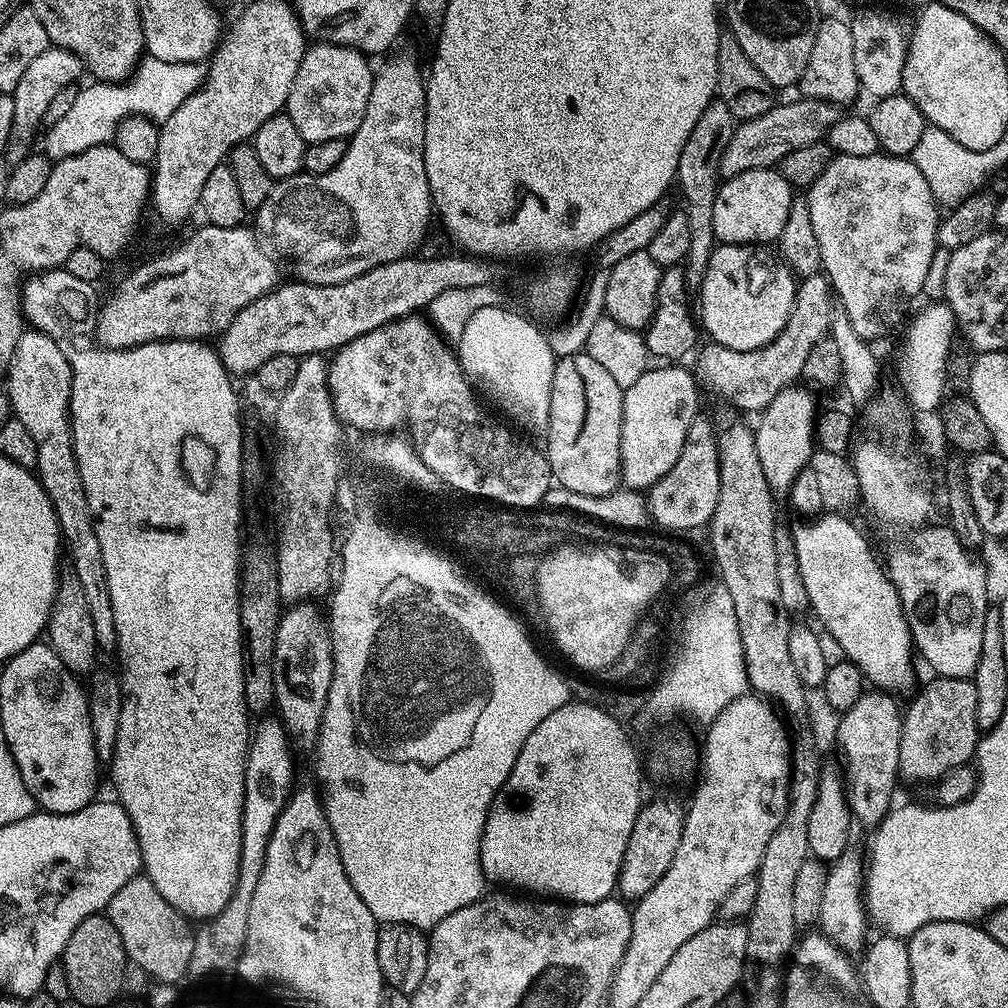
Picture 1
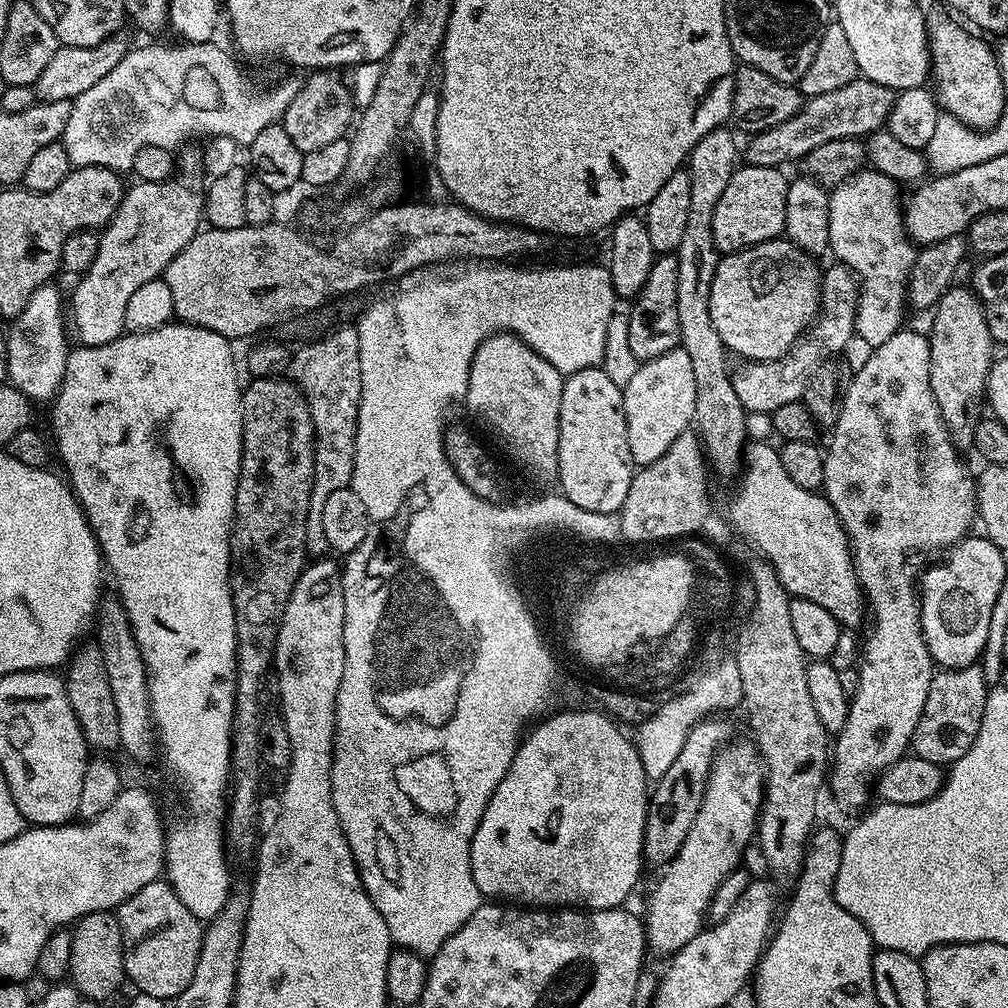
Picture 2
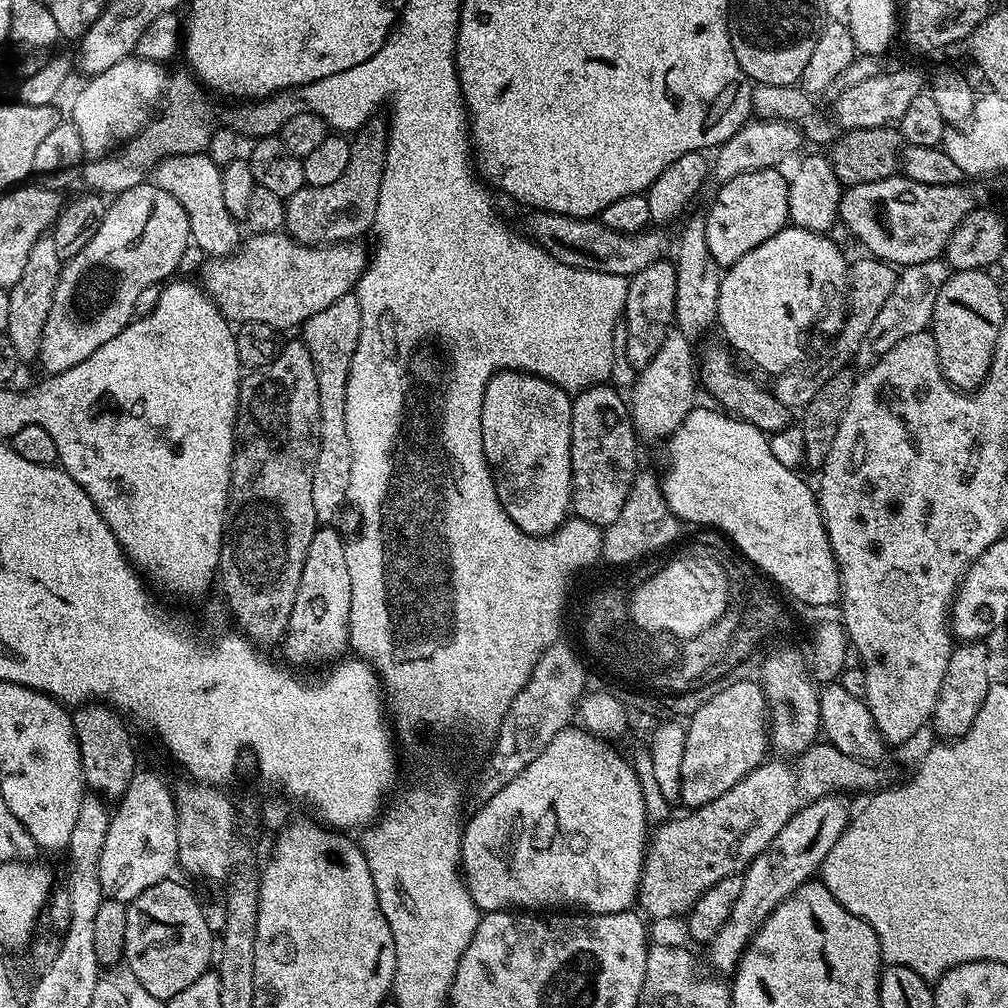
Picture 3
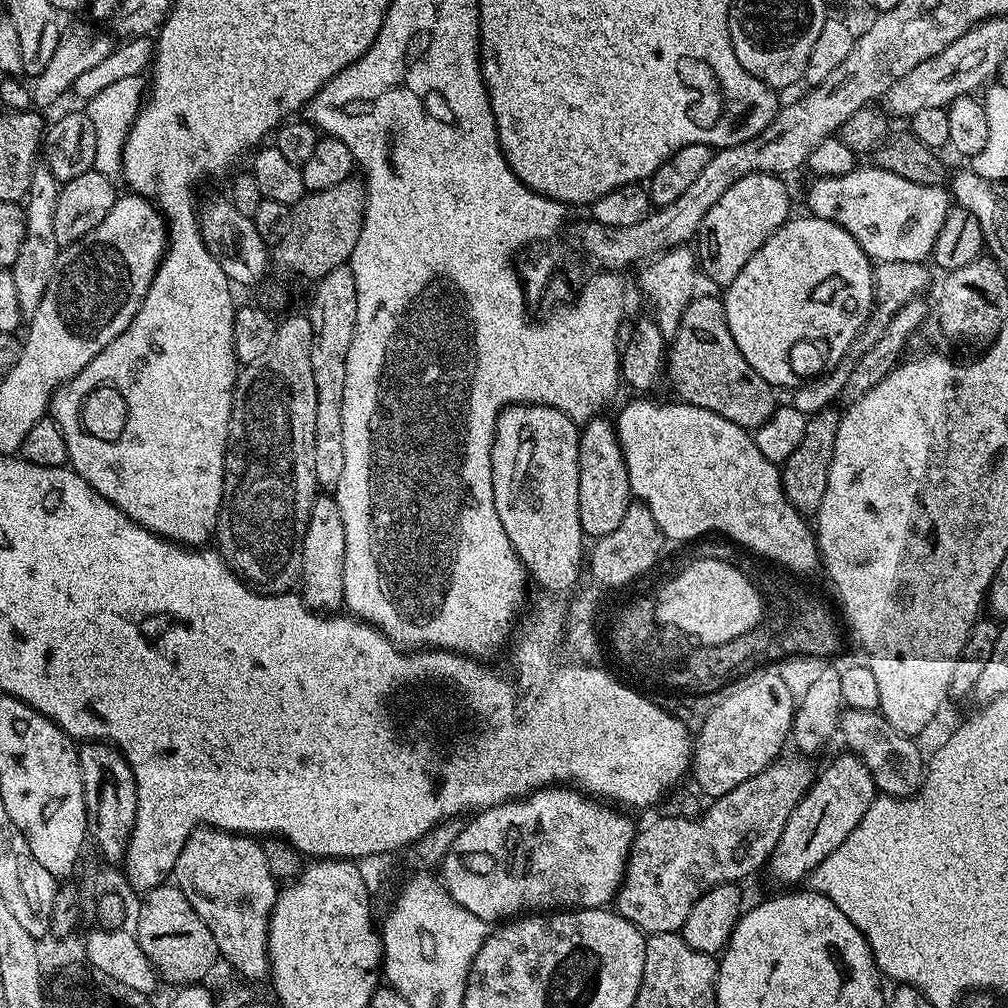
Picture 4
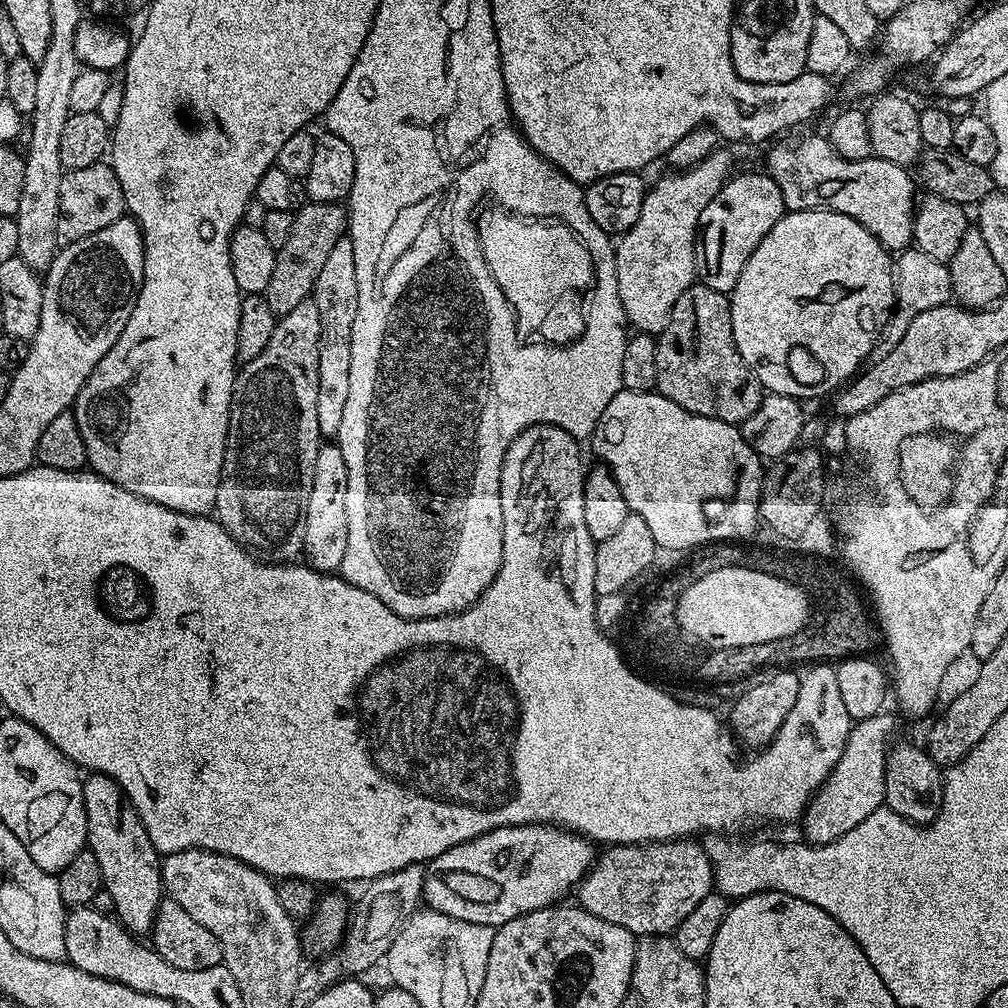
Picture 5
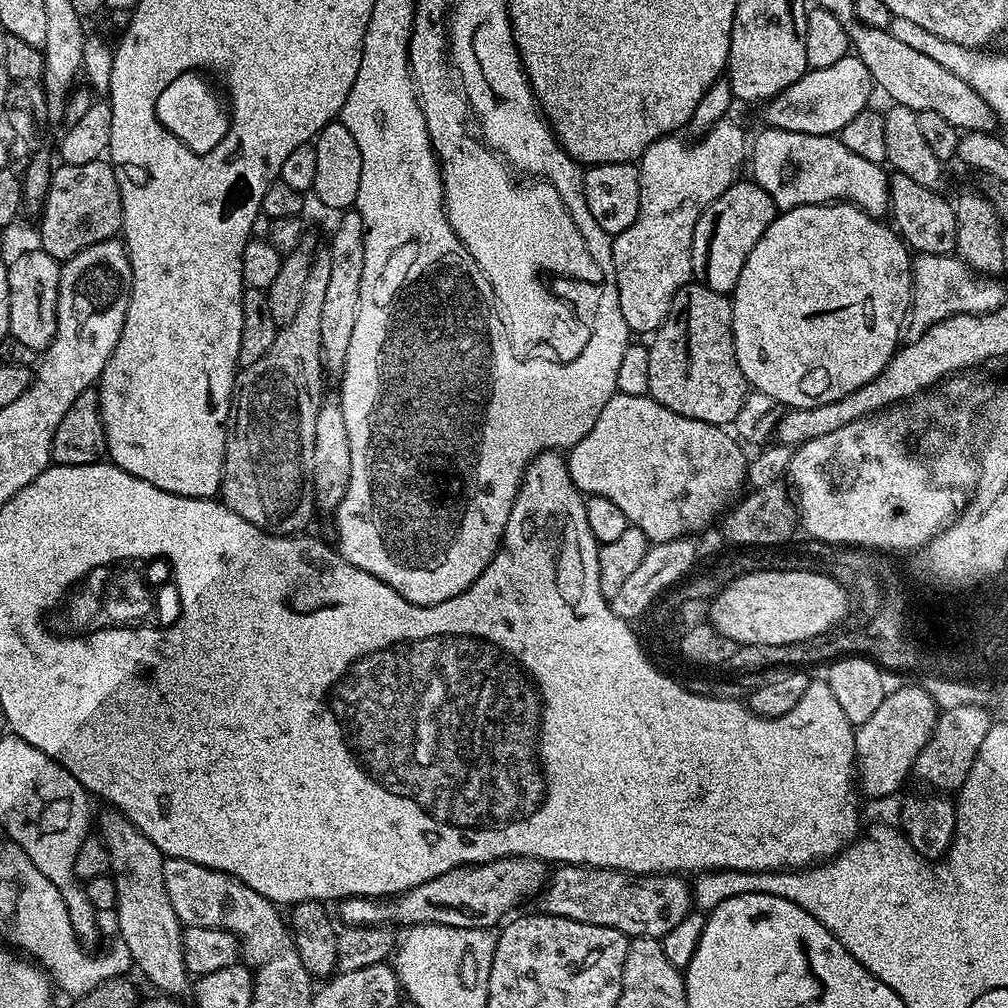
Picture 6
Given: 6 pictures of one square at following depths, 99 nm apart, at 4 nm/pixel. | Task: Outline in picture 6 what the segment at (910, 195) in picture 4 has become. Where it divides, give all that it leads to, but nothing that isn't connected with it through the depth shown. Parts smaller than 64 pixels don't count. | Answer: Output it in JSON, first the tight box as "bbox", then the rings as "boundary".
{"bbox":[750,127,892,218],"boundary":[[[765,127],[764,132],[760,132],[750,144],[750,168],[752,164],[752,173],[750,173],[751,179],[758,186],[762,186],[762,190],[766,190],[766,194],[770,194],[770,198],[776,203],[777,209],[787,210],[789,208],[797,208],[803,204],[834,204],[837,202],[843,202],[846,204],[854,204],[857,208],[860,208],[866,214],[875,216],[877,218],[884,218],[889,215],[890,205],[892,203],[892,194],[888,191],[888,182],[890,179],[889,173],[884,173],[885,170],[881,165],[870,162],[866,158],[862,158],[862,154],[854,154],[854,150],[848,149],[846,146],[842,146],[839,135],[834,136],[819,136],[818,134],[802,134],[801,132],[795,132],[794,130],[778,130],[777,128]]]}

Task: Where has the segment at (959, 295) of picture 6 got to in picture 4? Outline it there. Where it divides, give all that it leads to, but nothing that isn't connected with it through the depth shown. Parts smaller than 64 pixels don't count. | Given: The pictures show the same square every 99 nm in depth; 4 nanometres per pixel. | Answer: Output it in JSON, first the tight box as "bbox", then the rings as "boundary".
{"bbox":[790,262,932,417],"boundary":[[[879,262],[873,267],[876,299],[872,316],[865,324],[864,331],[849,346],[844,357],[831,365],[833,367],[832,372],[825,371],[815,378],[805,379],[801,383],[804,385],[797,390],[796,397],[790,400],[791,407],[797,408],[803,416],[812,417],[816,412],[837,403],[839,395],[846,387],[846,382],[849,381],[850,373],[852,373],[855,364],[860,362],[861,356],[870,346],[874,346],[874,342],[878,342],[882,338],[890,318],[894,318],[894,314],[898,314],[898,310],[905,308],[911,300],[925,295],[924,291],[927,290],[928,283],[932,280],[927,267],[929,268],[929,265],[924,262]]]}

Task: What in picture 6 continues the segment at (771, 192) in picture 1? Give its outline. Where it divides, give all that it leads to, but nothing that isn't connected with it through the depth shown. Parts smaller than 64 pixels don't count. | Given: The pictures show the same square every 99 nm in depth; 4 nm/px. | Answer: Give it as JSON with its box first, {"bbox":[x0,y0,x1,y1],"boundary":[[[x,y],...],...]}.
{"bbox":[692,178,778,294],"boundary":[[[740,178],[731,184],[698,218],[692,235],[692,275],[710,290],[731,294],[736,288],[738,274],[746,266],[750,250],[766,234],[770,222],[778,215],[776,203],[751,179]]]}

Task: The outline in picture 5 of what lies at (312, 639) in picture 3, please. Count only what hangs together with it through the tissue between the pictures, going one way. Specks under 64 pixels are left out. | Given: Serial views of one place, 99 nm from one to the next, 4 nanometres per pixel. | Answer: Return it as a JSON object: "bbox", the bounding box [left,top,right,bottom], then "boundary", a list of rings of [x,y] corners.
{"bbox":[303,443,348,573],"boundary":[[[321,443],[314,462],[314,486],[310,486],[310,498],[306,501],[306,534],[303,559],[315,572],[339,573],[342,558],[346,558],[346,490],[348,475],[339,443]]]}

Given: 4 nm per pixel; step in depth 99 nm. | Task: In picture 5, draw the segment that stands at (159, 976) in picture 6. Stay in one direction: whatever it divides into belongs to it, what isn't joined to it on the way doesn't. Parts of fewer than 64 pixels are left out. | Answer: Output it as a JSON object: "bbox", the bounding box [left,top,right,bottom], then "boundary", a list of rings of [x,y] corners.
{"bbox":[84,774,164,934],"boundary":[[[88,774],[84,781],[84,809],[88,831],[87,851],[98,858],[103,891],[114,898],[114,916],[133,934],[151,933],[162,897],[164,878],[160,875],[161,853],[150,842],[142,818],[132,807],[125,789],[114,778]]]}

